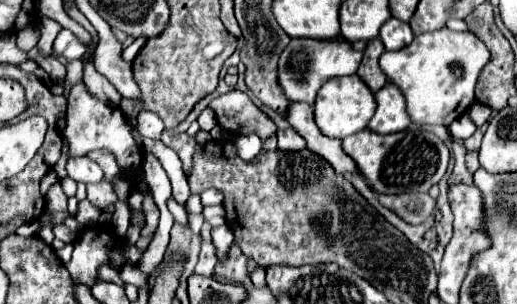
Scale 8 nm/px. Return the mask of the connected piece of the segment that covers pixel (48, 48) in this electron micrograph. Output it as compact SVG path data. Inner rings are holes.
M39 17L39 29L41 37L38 42L38 48L45 57L49 56L53 49L53 42L62 27L55 21L47 17Z

